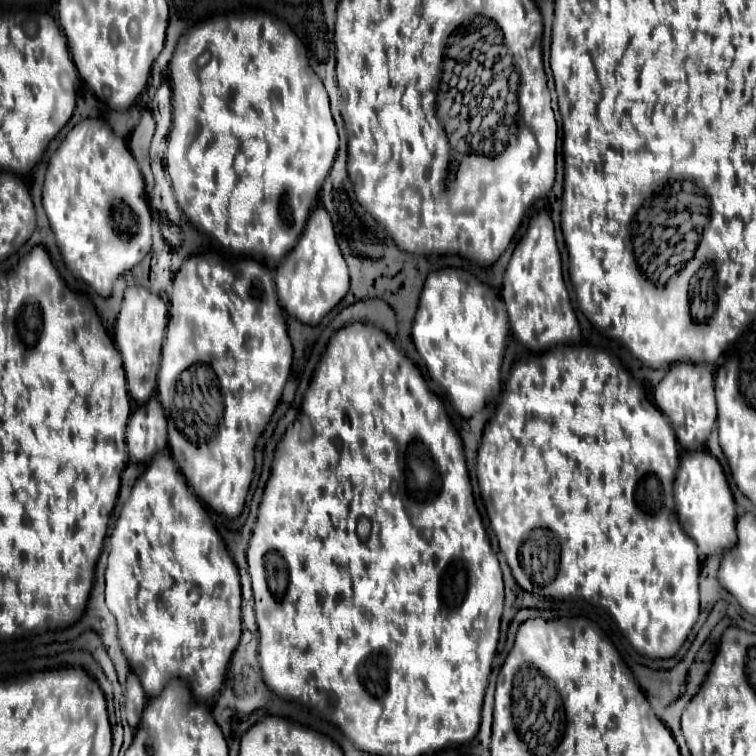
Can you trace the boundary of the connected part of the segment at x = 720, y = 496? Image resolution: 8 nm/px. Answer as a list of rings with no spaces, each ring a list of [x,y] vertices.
[[[682,451],[674,483],[674,499],[678,521],[696,541],[702,561],[712,555],[724,555],[724,551],[736,547],[736,505],[716,457],[712,457],[708,451]]]

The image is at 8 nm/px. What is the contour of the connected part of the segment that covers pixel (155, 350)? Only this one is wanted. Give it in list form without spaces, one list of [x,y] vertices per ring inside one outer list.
[[[140,285],[126,289],[122,309],[114,325],[114,343],[124,361],[128,393],[138,405],[144,405],[144,401],[148,401],[156,391],[156,375],[160,367],[160,349],[166,333],[166,323],[168,305],[158,295],[146,291]]]

